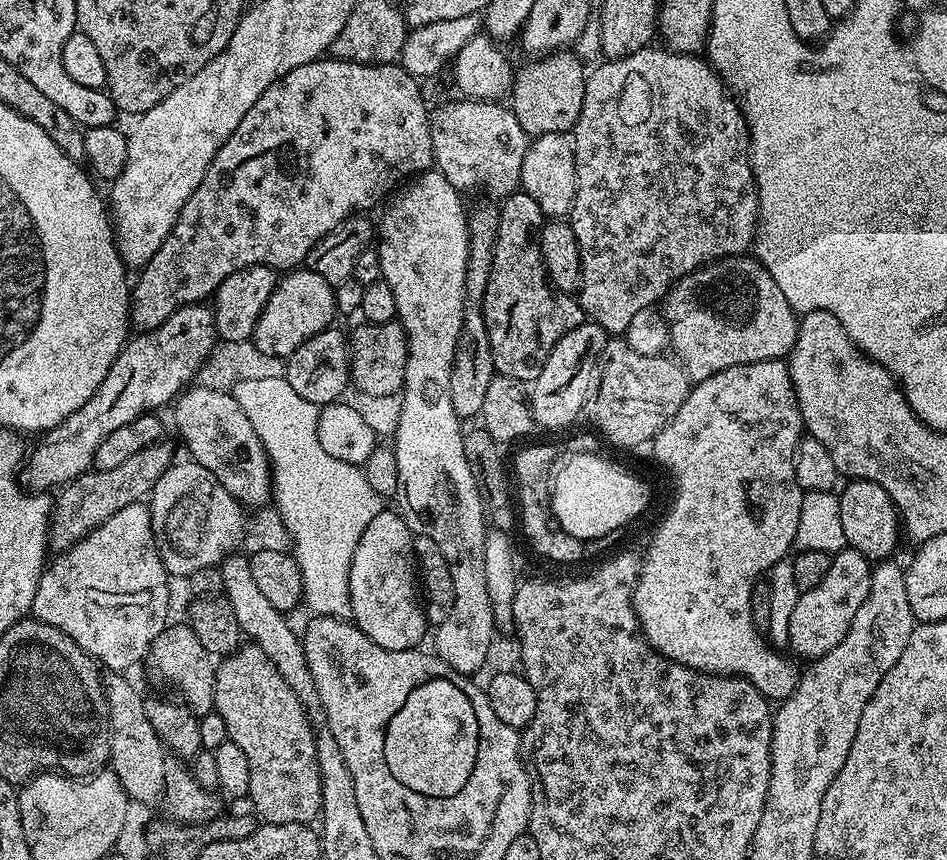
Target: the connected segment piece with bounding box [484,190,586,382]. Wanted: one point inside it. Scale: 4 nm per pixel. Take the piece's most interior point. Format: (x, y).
(525, 316)

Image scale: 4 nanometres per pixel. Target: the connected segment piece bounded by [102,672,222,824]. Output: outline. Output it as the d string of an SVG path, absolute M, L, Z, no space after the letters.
M108 672L102 680L102 695L108 713L110 771L122 782L129 801L144 803L177 824L204 824L221 815L221 797L198 786L191 771L160 741L154 726L150 726L150 718L146 718L145 697L128 678L119 672Z

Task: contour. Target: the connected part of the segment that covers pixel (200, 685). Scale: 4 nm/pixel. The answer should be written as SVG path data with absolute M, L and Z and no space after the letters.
M187 623L174 624L165 627L164 632L154 638L146 657L146 665L154 679L165 680L170 687L177 688L180 691L179 699L199 718L213 711L217 665L213 657L208 655L206 646L198 642L198 634L194 634L192 627Z

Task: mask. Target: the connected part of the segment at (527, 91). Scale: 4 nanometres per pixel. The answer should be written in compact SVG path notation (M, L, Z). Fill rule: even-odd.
M553 50L546 56L532 58L529 64L519 73L515 73L510 89L510 107L514 118L518 118L518 126L529 136L535 138L542 134L571 133L578 122L578 114L582 114L582 98L586 79L586 64L572 50Z

